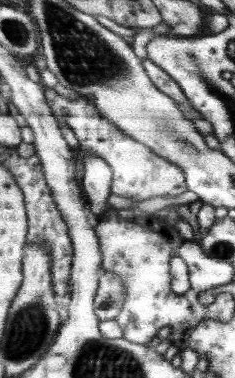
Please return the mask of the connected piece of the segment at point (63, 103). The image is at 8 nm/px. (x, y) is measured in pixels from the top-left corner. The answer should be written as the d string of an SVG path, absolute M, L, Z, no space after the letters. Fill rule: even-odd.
M44 87L45 100L57 119L63 119L68 128L74 131L79 142L79 153L82 156L96 154L100 156L112 170L110 191L112 194L132 198L135 204L153 196L178 196L186 192L184 171L180 166L158 156L145 144L126 136L113 124L101 116L92 100L76 98L68 100L56 93L53 88Z

